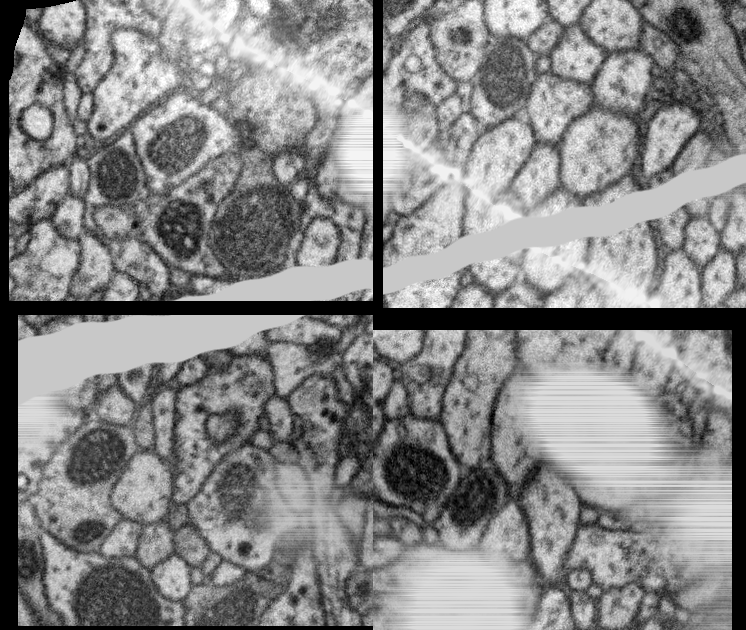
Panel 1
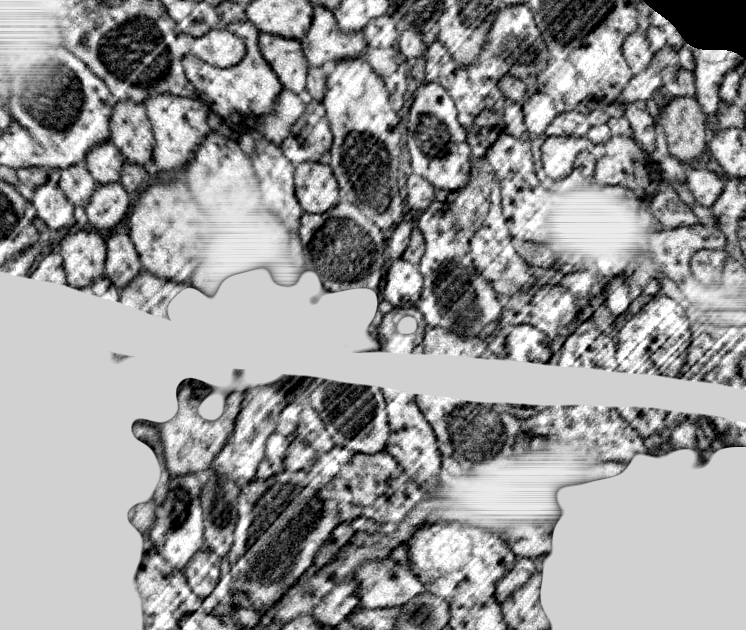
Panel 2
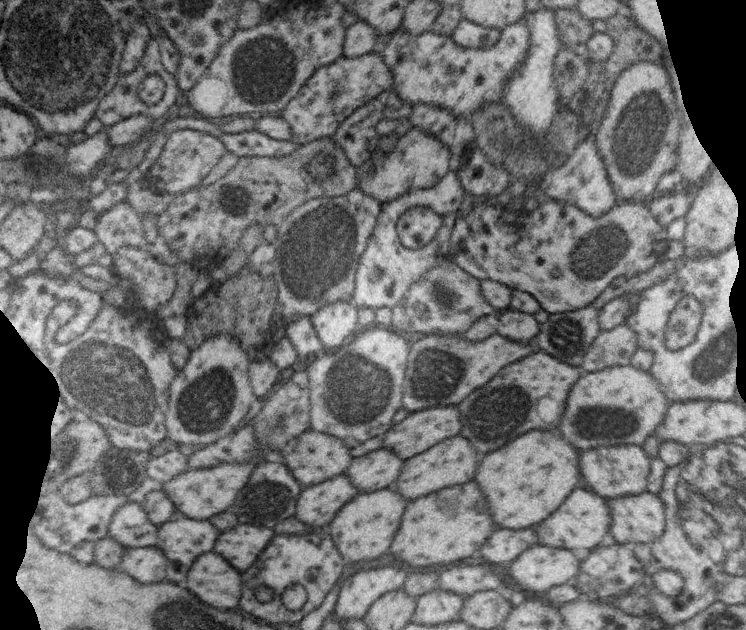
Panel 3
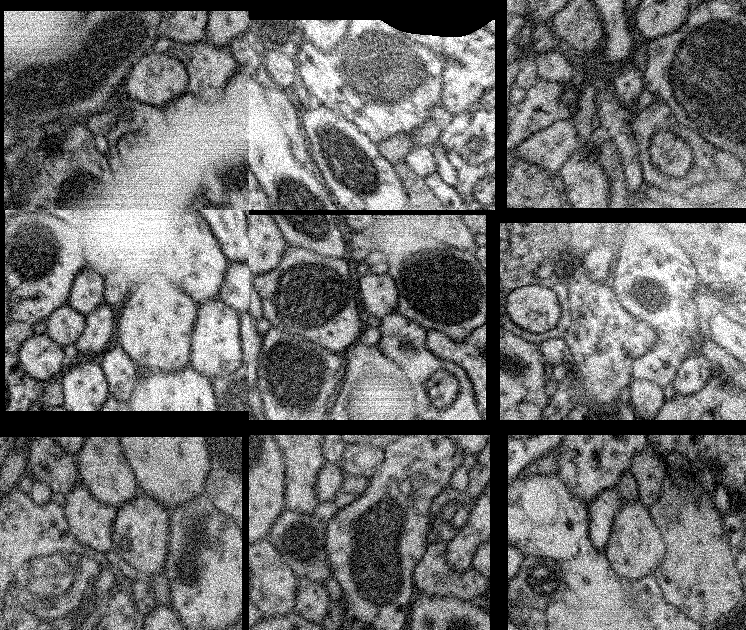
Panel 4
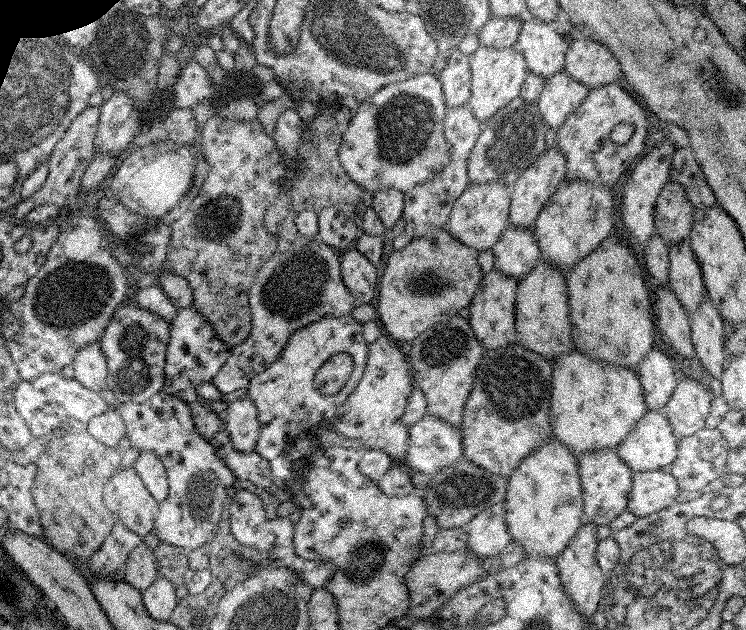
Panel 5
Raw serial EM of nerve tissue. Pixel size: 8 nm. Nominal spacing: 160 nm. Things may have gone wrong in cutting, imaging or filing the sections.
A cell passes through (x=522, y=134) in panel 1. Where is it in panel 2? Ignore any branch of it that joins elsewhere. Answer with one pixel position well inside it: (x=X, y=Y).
(x=316, y=188)

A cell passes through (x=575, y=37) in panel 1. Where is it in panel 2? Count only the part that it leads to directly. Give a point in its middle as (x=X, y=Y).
(x=286, y=57)

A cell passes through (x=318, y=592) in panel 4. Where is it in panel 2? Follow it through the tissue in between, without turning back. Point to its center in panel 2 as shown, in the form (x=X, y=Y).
(x=204, y=574)

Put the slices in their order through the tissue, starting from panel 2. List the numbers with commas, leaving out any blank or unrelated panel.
2, 4, 3, 5, 1

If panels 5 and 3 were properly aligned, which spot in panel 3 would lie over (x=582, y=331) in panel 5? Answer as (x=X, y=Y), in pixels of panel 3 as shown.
(x=442, y=499)

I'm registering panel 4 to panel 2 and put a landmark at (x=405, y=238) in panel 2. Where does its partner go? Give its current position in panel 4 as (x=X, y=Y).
(x=366, y=260)

